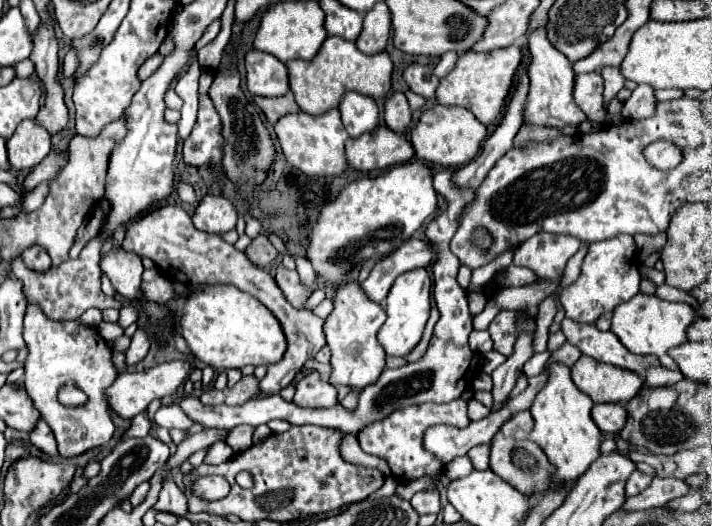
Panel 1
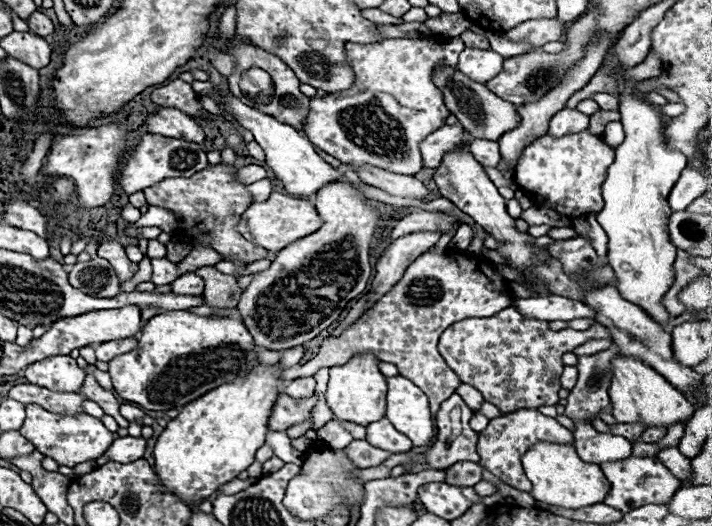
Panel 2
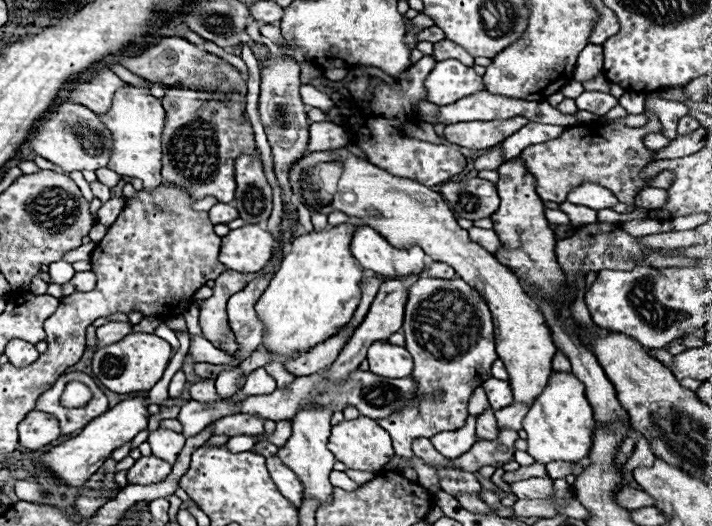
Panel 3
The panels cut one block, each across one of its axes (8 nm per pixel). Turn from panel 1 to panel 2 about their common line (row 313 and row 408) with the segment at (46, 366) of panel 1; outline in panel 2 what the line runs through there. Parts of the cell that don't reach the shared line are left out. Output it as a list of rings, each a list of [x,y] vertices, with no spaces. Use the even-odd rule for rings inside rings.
[[[28,404],[26,406],[26,422],[20,428],[20,434],[26,440],[30,440],[38,452],[54,458],[60,466],[68,466],[68,468],[74,468],[76,464],[86,462],[86,460],[100,458],[114,440],[112,432],[108,432],[104,428],[104,424],[90,414],[58,416],[58,414],[46,412],[38,404]]]

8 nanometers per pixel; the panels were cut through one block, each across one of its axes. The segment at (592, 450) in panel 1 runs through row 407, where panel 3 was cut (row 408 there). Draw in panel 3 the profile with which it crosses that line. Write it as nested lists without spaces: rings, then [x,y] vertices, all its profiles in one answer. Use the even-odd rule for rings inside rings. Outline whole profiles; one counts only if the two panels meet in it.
[[[554,372],[548,380],[548,386],[542,390],[542,394],[534,400],[526,420],[524,430],[528,434],[528,454],[542,464],[564,460],[564,462],[576,462],[584,458],[590,450],[590,436],[594,428],[594,412],[590,402],[584,396],[582,382],[566,372]]]

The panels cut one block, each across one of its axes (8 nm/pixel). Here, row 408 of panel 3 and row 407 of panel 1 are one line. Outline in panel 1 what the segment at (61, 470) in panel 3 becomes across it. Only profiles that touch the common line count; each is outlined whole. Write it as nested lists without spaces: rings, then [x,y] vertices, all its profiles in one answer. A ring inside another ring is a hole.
[[[182,360],[164,362],[160,366],[154,366],[154,368],[148,368],[142,372],[122,372],[116,376],[112,386],[108,386],[104,390],[108,408],[120,418],[134,418],[136,414],[144,412],[154,398],[164,398],[164,396],[174,394],[176,388],[182,384],[182,380],[188,376],[188,372],[190,372],[190,364],[186,364]]]

